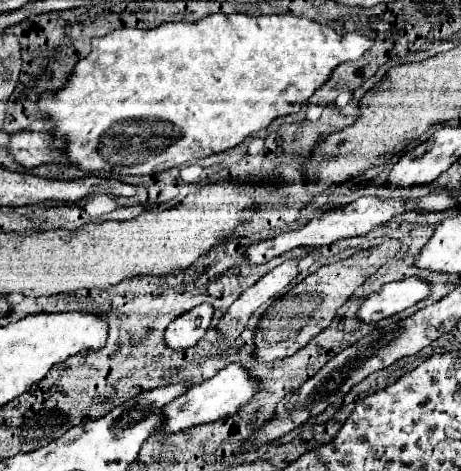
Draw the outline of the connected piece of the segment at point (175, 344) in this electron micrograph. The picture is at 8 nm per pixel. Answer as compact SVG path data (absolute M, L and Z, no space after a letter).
M202 303L194 307L192 311L180 315L174 323L168 325L164 343L170 349L188 349L194 347L206 333L212 321L212 307L208 303Z

